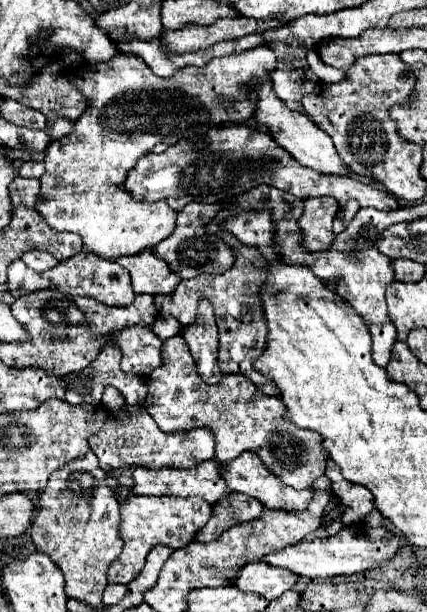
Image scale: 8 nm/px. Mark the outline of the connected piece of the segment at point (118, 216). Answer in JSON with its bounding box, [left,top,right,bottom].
[36,46,276,260]

